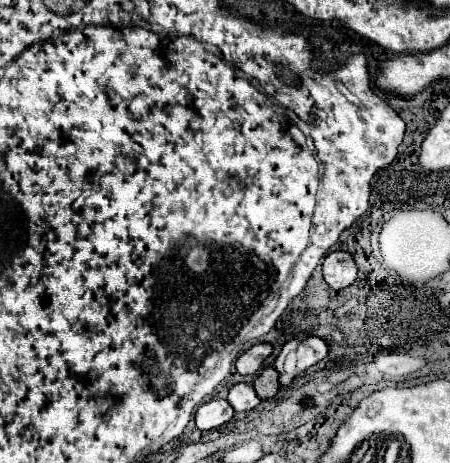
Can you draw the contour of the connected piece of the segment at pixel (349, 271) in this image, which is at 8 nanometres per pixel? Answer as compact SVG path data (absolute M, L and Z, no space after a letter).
M329 252L323 260L323 278L333 290L343 290L357 280L359 268L349 252Z

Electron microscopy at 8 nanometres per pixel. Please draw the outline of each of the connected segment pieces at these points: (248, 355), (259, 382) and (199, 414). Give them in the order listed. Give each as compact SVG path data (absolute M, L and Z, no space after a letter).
M263 342L263 344L255 344L251 346L239 360L237 360L237 372L247 376L247 374L257 374L257 370L261 368L263 360L273 352L273 346Z
M267 366L259 376L257 380L253 382L255 386L255 392L259 394L259 398L273 398L279 390L279 372L275 370L275 366Z
M215 398L199 406L199 410L195 412L195 426L199 430L213 430L227 424L233 418L233 414L235 410L231 404L227 404L227 400Z

